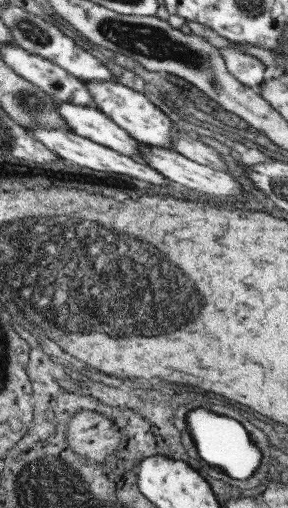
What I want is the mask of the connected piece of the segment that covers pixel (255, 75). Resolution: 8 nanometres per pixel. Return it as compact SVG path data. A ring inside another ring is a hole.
M219 48L218 52L223 58L226 70L239 82L251 88L263 81L265 65L262 61L251 57L235 48Z

